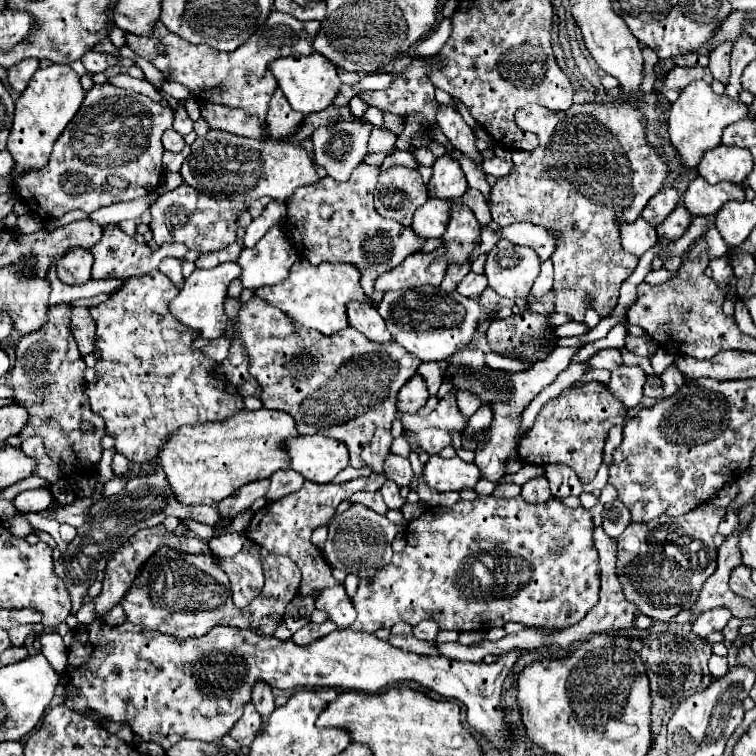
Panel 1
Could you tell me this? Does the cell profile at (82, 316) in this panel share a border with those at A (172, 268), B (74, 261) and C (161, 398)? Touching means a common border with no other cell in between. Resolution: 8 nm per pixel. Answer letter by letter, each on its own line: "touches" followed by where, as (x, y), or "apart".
A: apart
B: apart
C: touches (94, 329)

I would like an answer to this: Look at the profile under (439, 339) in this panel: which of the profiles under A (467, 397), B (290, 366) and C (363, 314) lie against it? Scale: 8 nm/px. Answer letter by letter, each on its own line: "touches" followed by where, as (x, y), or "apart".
A: apart
B: touches (406, 349)
C: touches (384, 322)

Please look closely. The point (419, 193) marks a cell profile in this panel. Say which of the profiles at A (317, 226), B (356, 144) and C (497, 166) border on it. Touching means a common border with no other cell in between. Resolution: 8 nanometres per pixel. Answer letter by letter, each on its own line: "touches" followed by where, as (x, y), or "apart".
A: touches (379, 213)
B: apart
C: apart

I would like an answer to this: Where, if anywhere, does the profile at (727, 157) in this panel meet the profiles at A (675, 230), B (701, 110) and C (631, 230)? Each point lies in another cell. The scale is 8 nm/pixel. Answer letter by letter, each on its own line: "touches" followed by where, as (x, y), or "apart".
A: apart
B: touches (703, 154)
C: apart

